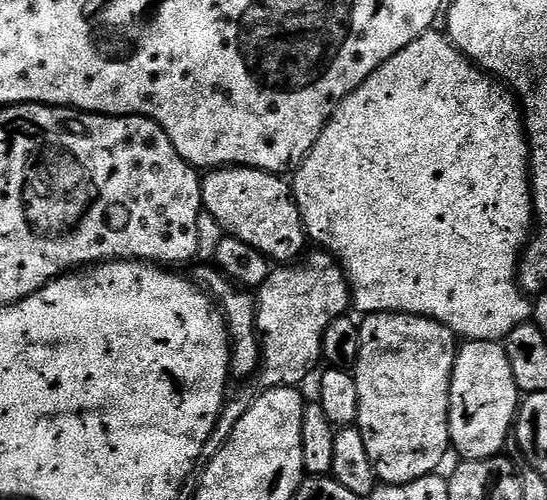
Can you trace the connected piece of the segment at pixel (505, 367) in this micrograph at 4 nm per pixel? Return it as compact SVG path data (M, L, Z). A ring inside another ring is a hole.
M465 341L460 344L457 360L453 366L453 376L451 377L451 389L449 390L449 442L454 452L461 454L462 460L466 459L492 459L500 456L505 447L505 442L510 442L511 432L515 427L517 408L519 406L519 392L515 385L515 377L511 374L511 361L507 361L507 353L500 342L484 343L483 341Z

